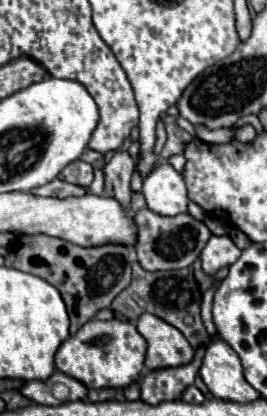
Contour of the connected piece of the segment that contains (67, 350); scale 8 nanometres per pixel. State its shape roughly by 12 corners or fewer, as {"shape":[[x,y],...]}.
{"shape":[[89,320],[55,354],[87,388],[125,388],[143,370],[135,324]]}

